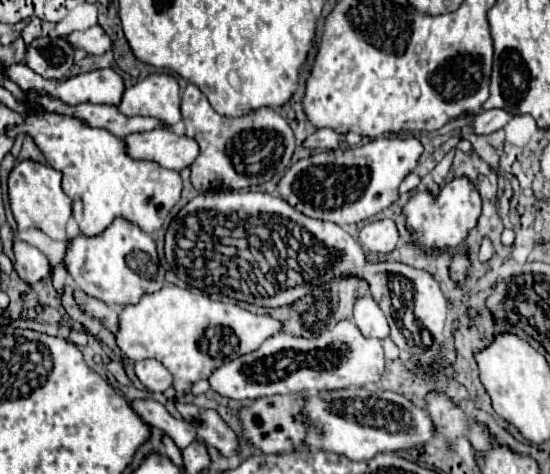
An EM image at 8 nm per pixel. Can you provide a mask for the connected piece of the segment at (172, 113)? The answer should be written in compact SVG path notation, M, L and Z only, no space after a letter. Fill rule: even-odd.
M153 74L125 90L117 108L125 116L153 116L163 126L173 126L181 120L179 104L181 90L177 80L169 74Z

